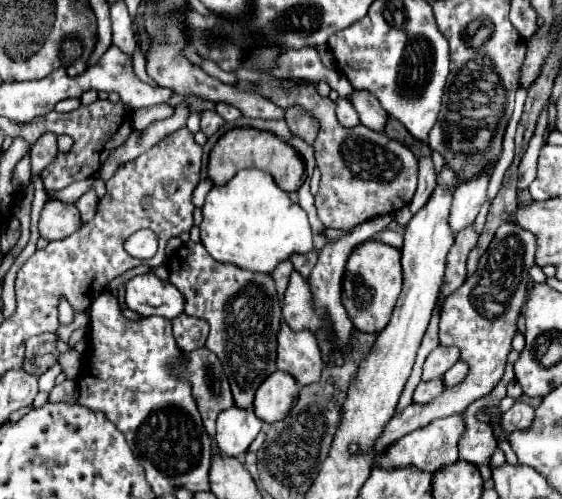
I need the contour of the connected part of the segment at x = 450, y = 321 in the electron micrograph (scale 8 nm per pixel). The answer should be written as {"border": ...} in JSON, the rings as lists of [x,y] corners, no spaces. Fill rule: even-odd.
{"border":[[[505,222],[499,226],[493,242],[481,256],[477,270],[465,280],[461,290],[453,292],[447,298],[441,310],[439,342],[443,346],[459,348],[461,360],[469,366],[469,374],[461,384],[445,390],[435,400],[427,404],[411,404],[401,414],[395,414],[385,426],[381,440],[377,442],[377,452],[381,452],[383,446],[389,446],[401,436],[427,426],[437,418],[465,412],[465,408],[473,400],[489,394],[497,386],[497,382],[505,374],[511,342],[517,334],[517,318],[521,314],[521,308],[525,306],[525,296],[529,294],[529,270],[535,266],[537,250],[535,242],[537,240],[533,238],[533,234],[529,234],[529,230],[521,230],[521,226],[517,226],[515,222]]]}

